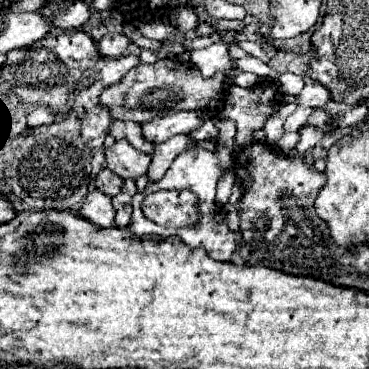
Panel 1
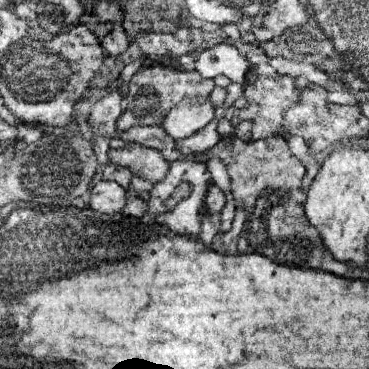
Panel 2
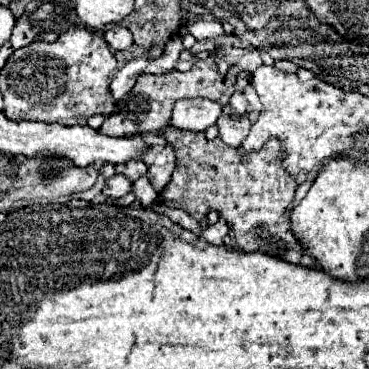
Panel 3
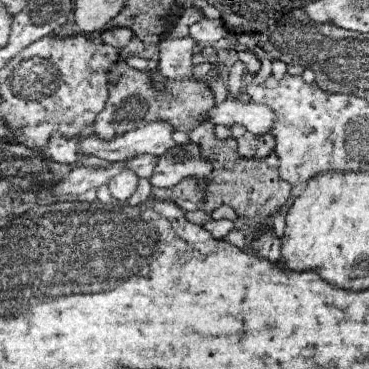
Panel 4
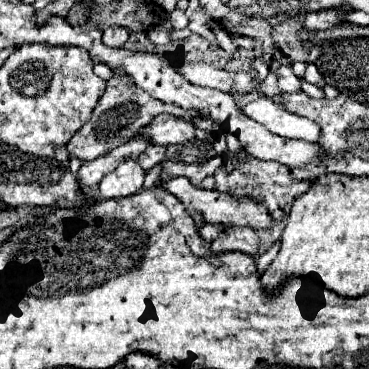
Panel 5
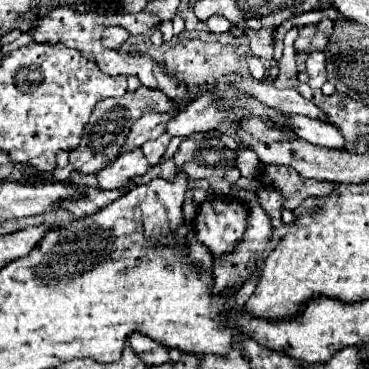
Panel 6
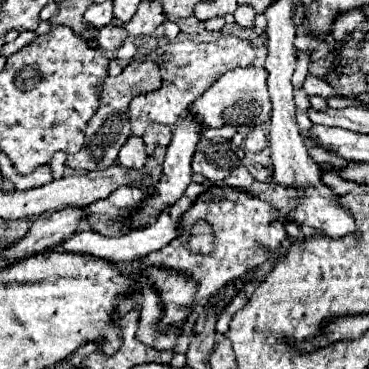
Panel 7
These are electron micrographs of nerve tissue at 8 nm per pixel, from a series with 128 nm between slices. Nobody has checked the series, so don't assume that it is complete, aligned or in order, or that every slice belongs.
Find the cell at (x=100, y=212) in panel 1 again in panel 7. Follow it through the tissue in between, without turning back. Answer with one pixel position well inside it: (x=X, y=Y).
(x=132, y=156)

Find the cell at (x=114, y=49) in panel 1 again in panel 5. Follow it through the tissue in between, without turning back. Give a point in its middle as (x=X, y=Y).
(x=113, y=37)

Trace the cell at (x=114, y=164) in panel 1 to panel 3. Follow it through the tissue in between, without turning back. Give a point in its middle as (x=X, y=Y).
(x=161, y=161)

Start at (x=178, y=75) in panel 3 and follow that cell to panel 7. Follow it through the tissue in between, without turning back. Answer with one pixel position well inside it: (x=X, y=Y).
(x=109, y=128)

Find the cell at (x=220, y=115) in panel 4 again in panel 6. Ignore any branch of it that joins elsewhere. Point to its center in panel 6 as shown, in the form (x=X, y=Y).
(x=322, y=134)

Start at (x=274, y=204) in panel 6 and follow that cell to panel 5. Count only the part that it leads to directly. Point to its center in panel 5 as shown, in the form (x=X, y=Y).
(x=219, y=208)

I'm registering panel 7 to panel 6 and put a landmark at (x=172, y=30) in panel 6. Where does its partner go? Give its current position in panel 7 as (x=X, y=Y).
(x=172, y=30)

